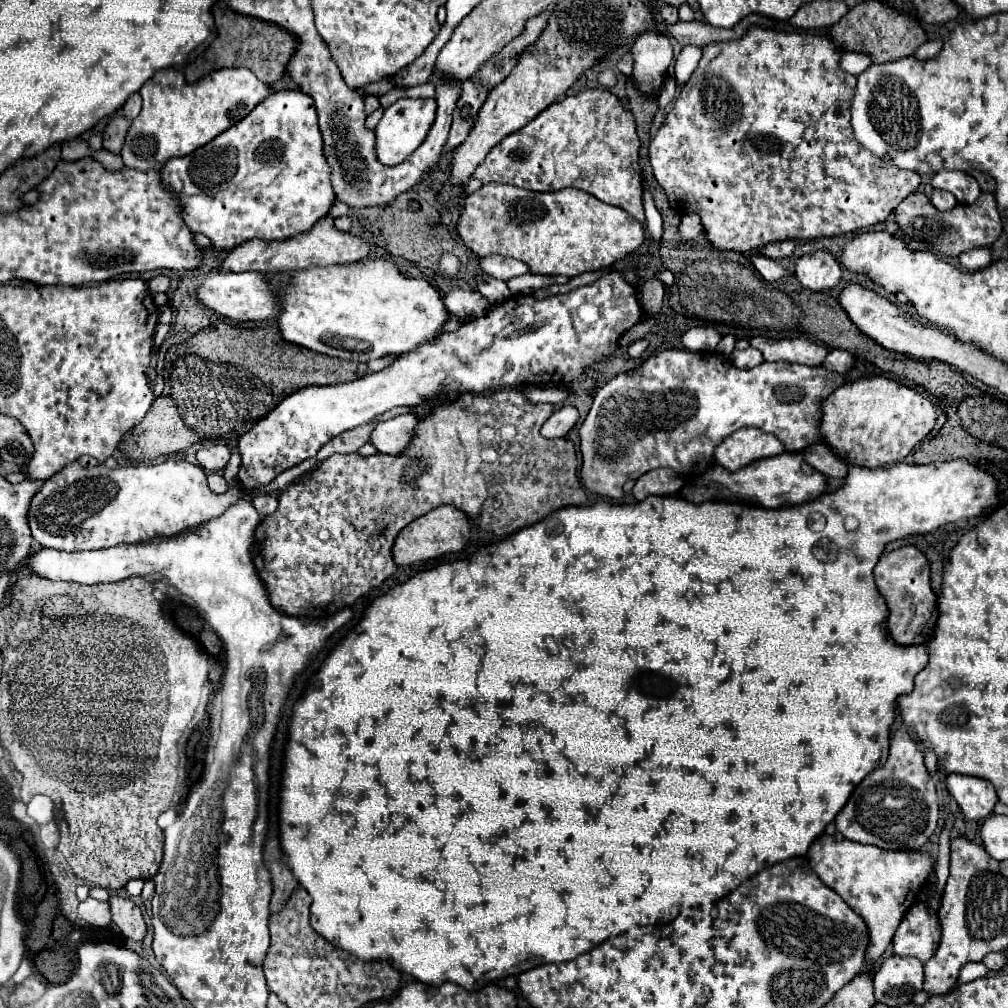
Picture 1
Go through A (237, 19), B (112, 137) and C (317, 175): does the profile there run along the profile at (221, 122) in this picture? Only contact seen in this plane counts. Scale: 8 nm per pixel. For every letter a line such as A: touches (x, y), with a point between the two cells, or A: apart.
A: touches (235, 67)
B: touches (125, 137)
C: touches (219, 133)

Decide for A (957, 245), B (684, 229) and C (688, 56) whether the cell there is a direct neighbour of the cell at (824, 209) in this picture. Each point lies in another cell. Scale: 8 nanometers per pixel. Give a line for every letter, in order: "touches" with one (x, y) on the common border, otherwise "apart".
A: touches (902, 200)
B: touches (699, 218)
C: touches (696, 66)

